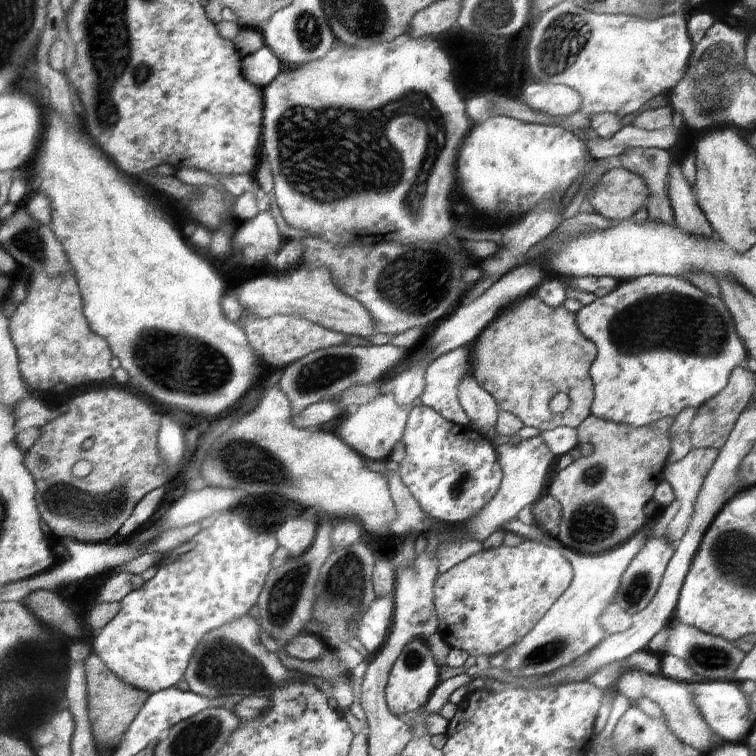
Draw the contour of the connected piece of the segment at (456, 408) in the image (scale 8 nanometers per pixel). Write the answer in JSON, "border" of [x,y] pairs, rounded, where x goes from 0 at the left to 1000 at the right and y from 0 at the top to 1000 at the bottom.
{"border":[[[619,458],[603,460],[571,476],[563,487],[562,511],[554,525],[560,537],[575,541],[591,557],[606,562],[622,558],[604,526],[606,508],[623,492],[620,466]]]}

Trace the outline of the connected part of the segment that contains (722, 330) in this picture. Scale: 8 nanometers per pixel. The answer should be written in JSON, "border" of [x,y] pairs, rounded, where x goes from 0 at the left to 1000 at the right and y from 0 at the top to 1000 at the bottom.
{"border":[[[856,364],[819,373],[807,389],[786,397],[762,414],[763,430],[790,458],[790,472],[779,491],[784,504],[782,549],[788,554],[839,565],[894,552],[905,541],[931,538],[958,519],[968,492],[989,474],[989,460],[971,437],[968,415],[952,393],[931,389],[905,368]]]}

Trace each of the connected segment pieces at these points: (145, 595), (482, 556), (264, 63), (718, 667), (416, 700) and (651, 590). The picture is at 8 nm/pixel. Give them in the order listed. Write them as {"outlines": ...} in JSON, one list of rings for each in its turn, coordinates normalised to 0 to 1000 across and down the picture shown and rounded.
{"outlines":[[[[311,673],[299,675],[291,681],[287,681],[283,687],[270,692],[266,701],[251,714],[250,721],[243,724],[241,733],[235,735],[235,741],[225,741],[225,743],[221,743],[220,739],[216,739],[206,762],[196,770],[192,770],[192,774],[189,774],[188,778],[177,780],[160,798],[160,807],[156,815],[153,815],[153,817],[135,833],[135,837],[126,844],[126,849],[122,852],[123,864],[132,868],[143,884],[146,884],[163,902],[167,902],[175,909],[194,914],[197,919],[204,919],[209,915],[231,909],[243,896],[265,847],[267,847],[275,836],[292,831],[295,827],[303,825],[304,823],[324,815],[336,799],[341,799],[341,788],[345,788],[348,779],[353,774],[353,767],[358,761],[360,733],[362,733],[362,728],[368,725],[368,714],[366,712],[362,712],[360,706],[336,704],[336,701],[320,688],[320,683],[310,680],[310,675]]],[[[696,713],[688,722],[672,724],[664,720],[643,730],[635,728],[577,767],[574,806],[582,827],[578,839],[595,860],[612,860],[630,870],[652,869],[693,847],[755,776],[757,770],[754,743],[728,722]]],[[[352,61],[340,69],[320,74],[320,98],[341,115],[356,114],[378,90]]],[[[893,812],[885,825],[860,847],[856,860],[873,869],[890,866],[906,872],[918,884],[919,892],[934,901],[966,899],[987,868],[976,853],[958,844],[940,841],[926,833],[921,835],[921,831],[901,825]]],[[[552,843],[534,857],[532,866],[522,874],[511,911],[511,926],[522,946],[534,955],[541,955],[553,946],[550,937],[562,934],[579,905],[579,876],[574,873],[571,857],[563,854],[562,844]]],[[[861,709],[856,722],[835,742],[823,765],[825,778],[820,778],[820,788],[815,788],[815,799],[825,807],[825,811],[839,816],[861,800],[865,788],[870,786],[882,747],[892,738],[894,720],[896,717],[884,716],[880,709],[874,712]]]]}

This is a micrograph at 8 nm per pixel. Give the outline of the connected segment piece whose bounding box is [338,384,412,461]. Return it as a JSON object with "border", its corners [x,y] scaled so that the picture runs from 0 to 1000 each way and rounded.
{"border":[[[508,509],[509,517],[492,533],[476,537],[471,545],[452,548],[452,563],[450,563],[450,579],[454,585],[470,595],[476,604],[484,608],[511,610],[521,597],[521,590],[530,585],[542,538],[529,538],[522,534],[515,511]]]}

